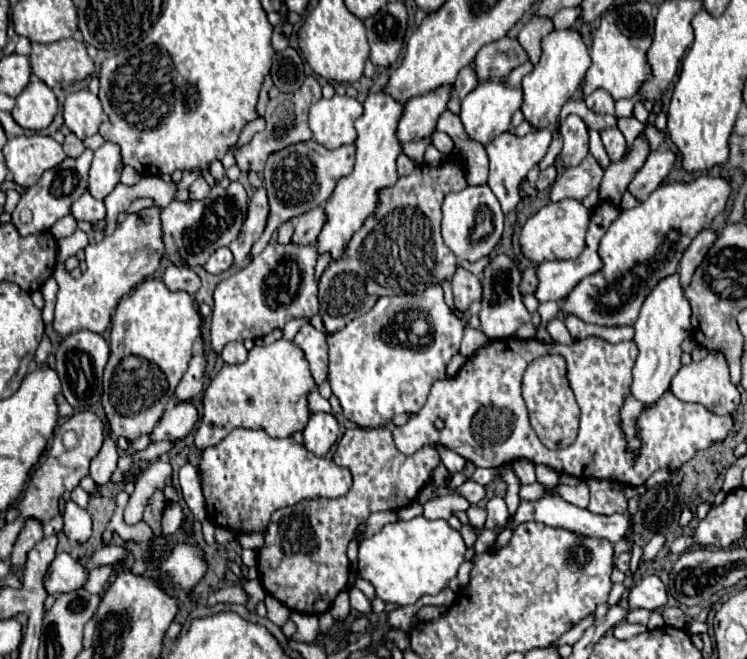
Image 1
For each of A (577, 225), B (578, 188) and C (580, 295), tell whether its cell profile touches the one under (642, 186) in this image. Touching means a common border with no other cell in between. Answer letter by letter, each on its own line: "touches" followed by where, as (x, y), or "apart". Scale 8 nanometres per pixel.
A: apart
B: apart
C: touches (652, 191)

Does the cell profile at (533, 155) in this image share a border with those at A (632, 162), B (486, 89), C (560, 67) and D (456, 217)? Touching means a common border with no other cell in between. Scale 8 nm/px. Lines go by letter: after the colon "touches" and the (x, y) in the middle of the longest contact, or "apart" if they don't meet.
A: apart
B: touches (496, 137)
C: touches (542, 129)
D: touches (496, 197)

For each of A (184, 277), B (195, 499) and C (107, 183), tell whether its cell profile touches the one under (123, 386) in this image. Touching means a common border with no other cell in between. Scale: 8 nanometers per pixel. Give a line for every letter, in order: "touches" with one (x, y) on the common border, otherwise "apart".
A: touches (174, 290)
B: apart
C: apart

